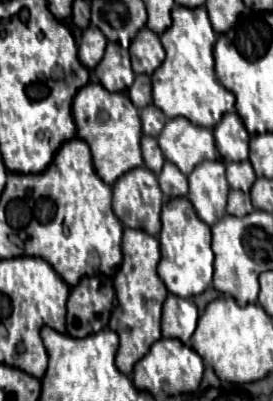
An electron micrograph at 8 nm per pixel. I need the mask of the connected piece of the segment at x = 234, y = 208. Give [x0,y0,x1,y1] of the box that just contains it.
[227,191,251,217]

